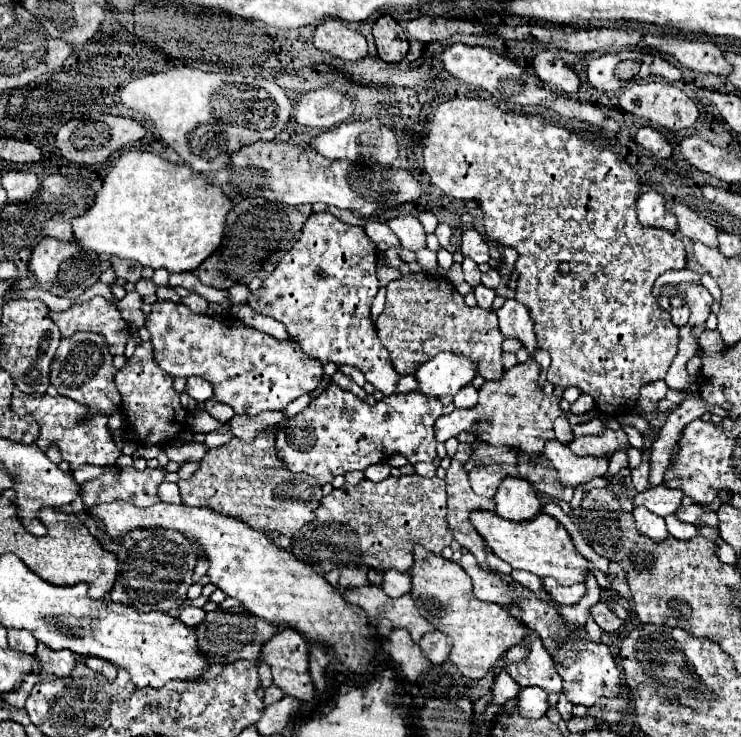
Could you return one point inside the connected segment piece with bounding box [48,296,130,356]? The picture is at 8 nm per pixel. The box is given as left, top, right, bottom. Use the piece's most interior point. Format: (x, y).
(99, 315)

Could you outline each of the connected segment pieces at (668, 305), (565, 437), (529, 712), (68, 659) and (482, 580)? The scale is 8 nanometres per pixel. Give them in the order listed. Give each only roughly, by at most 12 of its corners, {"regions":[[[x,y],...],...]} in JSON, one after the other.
{"regions":[[[658,298],[674,326],[688,324],[690,310],[682,298]],[[564,416],[554,422],[556,440],[570,444],[574,440],[572,426]],[[522,688],[516,702],[524,718],[540,718],[548,710],[542,688]],[[38,644],[34,656],[42,678],[64,678],[76,662],[74,652],[54,652]],[[470,552],[460,566],[472,578],[478,600],[506,606],[514,592],[494,574],[484,572]]]}

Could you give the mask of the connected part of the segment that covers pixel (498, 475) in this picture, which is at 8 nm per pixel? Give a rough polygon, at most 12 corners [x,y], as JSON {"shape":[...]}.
{"shape":[[478,466],[470,476],[476,494],[492,498],[508,476],[502,466]]}

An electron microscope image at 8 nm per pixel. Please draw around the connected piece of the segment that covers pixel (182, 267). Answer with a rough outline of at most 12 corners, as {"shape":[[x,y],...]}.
{"shape":[[124,152],[76,242],[194,272],[232,200],[206,174]]}

